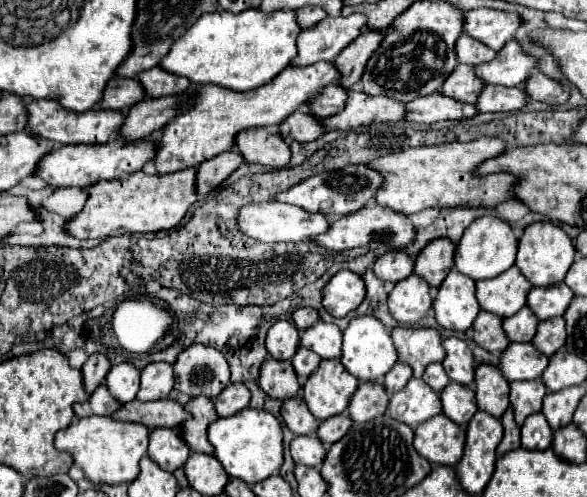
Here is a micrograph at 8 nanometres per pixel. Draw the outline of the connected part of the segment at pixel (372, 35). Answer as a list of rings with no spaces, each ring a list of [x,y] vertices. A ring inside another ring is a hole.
[[[364,30],[354,42],[350,42],[336,58],[334,66],[340,74],[340,86],[344,90],[350,90],[362,76],[366,60],[372,56],[374,48],[378,48],[378,44],[382,42],[382,34],[384,32],[370,32]]]

